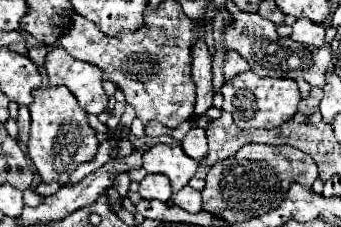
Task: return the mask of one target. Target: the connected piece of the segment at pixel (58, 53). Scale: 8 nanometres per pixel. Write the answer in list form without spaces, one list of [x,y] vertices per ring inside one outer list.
[[[55,46],[45,58],[45,68],[49,76],[49,84],[65,84],[79,104],[89,112],[89,114],[101,114],[107,110],[107,94],[103,90],[103,80],[101,80],[101,70],[89,62],[81,62],[67,54],[65,48]]]

